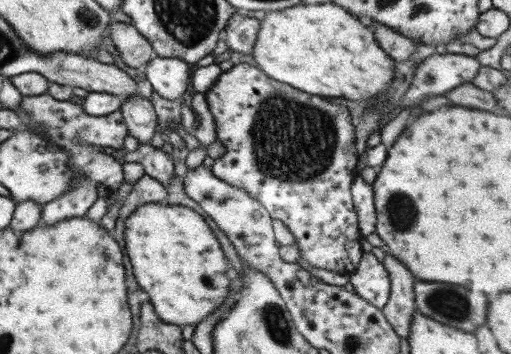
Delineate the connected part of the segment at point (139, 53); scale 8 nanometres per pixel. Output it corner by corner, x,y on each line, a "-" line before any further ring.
113,21
110,25
109,38
119,51
119,57
131,68
145,67
157,54
151,43
133,25

